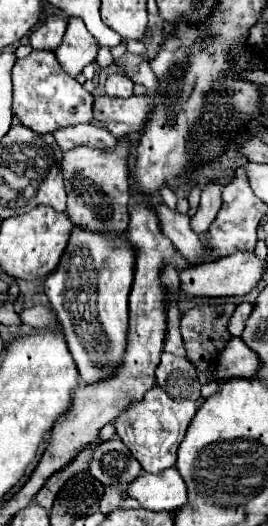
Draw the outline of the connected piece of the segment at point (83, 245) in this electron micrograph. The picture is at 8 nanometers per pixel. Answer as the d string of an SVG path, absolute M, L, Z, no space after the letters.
M74 227L68 247L60 259L60 265L52 275L48 275L44 283L52 309L60 319L60 325L64 327L68 349L80 371L82 383L98 383L102 379L108 379L110 375L116 375L124 359L124 351L128 345L128 295L132 287L132 277L134 277L134 255L126 239L110 241L104 235L90 233L82 227Z

